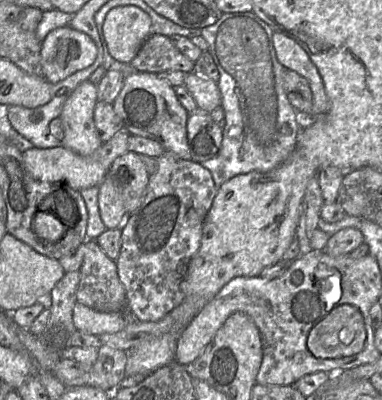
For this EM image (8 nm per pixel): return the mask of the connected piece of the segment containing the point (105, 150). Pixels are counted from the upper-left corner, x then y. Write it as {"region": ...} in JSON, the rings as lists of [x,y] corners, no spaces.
{"region":[[[120,130],[89,156],[81,156],[64,146],[59,146],[47,149],[34,147],[22,152],[22,158],[27,170],[35,179],[45,182],[65,181],[73,189],[81,191],[90,187],[100,186],[114,160],[128,152],[128,137],[129,133]]]}

